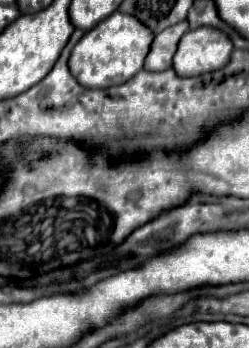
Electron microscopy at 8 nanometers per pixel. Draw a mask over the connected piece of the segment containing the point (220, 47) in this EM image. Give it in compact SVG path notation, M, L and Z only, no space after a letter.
M200 27L180 39L174 71L180 77L194 77L224 67L232 53L232 41L218 29Z

